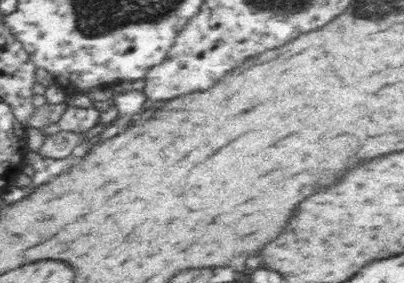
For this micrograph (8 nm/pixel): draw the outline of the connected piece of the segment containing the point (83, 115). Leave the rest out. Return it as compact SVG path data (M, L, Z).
M68 105L59 121L42 130L42 137L50 137L58 131L86 132L96 123L100 113L93 108L82 109L76 105Z

